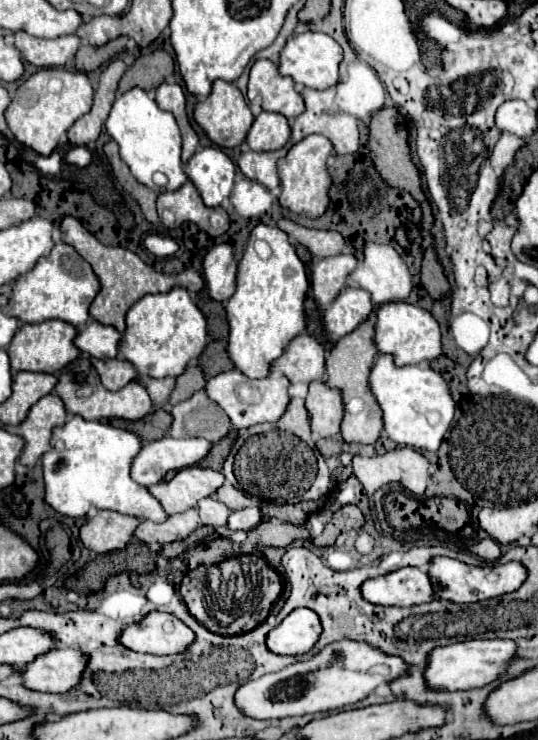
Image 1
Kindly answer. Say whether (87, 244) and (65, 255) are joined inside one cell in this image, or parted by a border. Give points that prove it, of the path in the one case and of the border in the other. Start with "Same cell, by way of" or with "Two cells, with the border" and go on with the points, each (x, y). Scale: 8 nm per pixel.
Two cells, with the border (58, 239), (65, 242), (65, 244), (73, 246), (93, 267), (101, 283), (101, 291), (97, 294), (93, 303)

